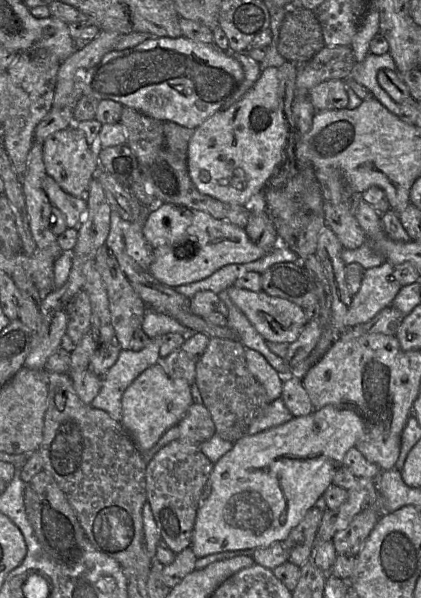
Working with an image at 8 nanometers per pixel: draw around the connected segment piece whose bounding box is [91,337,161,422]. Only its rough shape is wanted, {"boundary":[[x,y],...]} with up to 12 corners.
{"boundary":[[160,337],[122,349],[91,406],[121,422],[122,396],[160,361]]}

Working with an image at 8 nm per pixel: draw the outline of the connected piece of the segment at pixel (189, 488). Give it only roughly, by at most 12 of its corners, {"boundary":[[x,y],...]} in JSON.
{"boundary":[[195,402],[146,464],[161,542],[191,546],[215,434]]}

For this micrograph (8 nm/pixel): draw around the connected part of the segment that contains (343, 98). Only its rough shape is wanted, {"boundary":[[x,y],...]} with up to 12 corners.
{"boundary":[[343,80],[321,82],[309,91],[315,111],[348,106]]}

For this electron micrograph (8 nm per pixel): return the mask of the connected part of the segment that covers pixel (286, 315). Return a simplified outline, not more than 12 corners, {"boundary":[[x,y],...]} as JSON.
{"boundary":[[231,286],[232,302],[256,331],[294,342],[307,322],[299,305]]}

